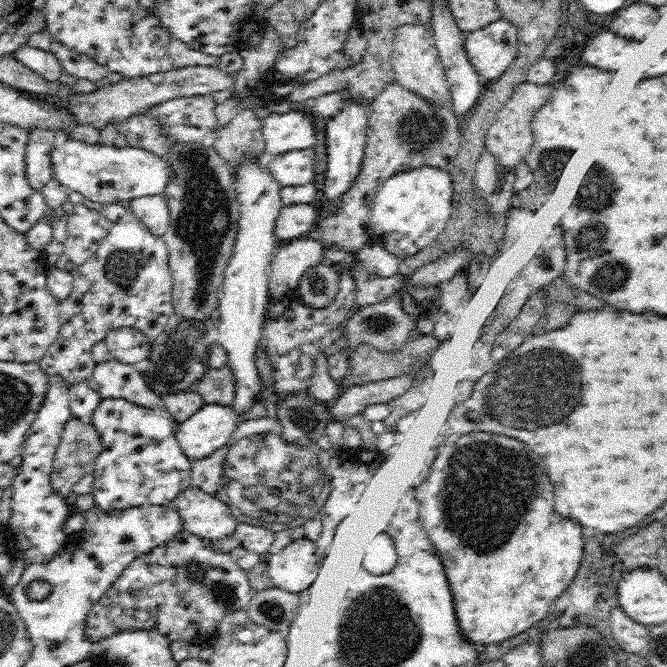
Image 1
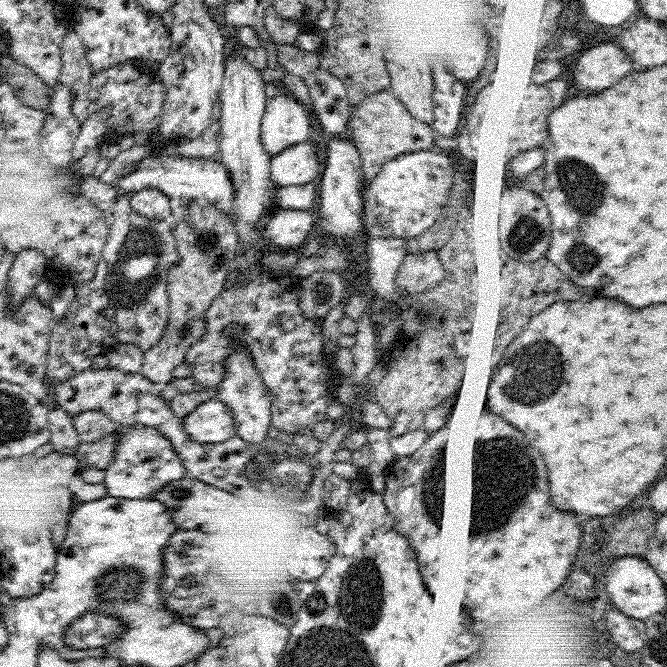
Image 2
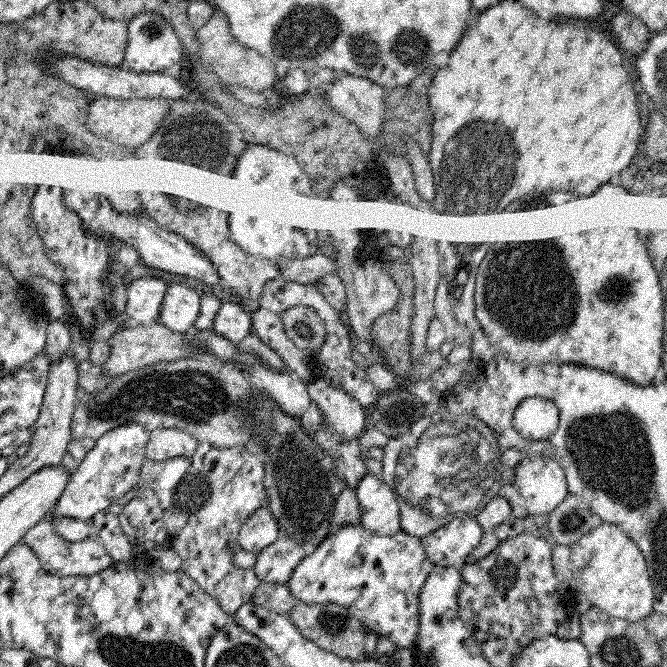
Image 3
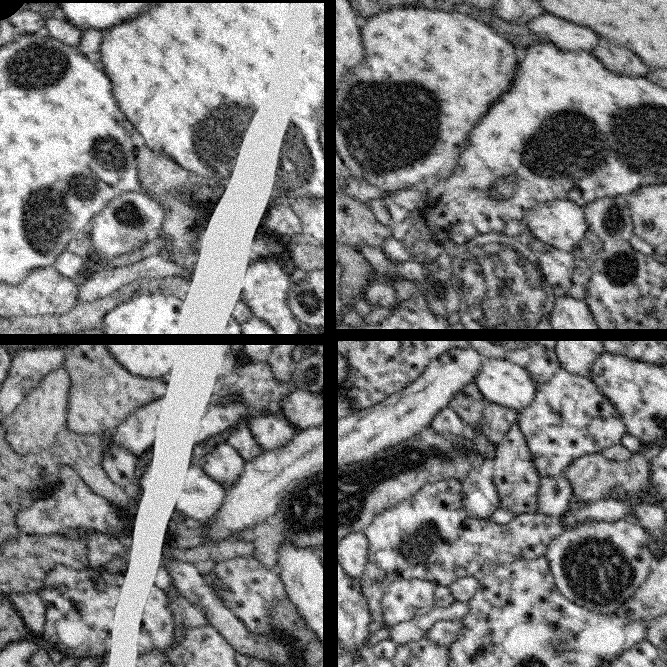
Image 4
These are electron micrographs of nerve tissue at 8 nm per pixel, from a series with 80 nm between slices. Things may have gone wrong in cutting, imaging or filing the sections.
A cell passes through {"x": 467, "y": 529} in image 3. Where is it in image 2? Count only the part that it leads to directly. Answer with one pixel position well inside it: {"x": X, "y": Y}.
{"x": 201, "y": 507}

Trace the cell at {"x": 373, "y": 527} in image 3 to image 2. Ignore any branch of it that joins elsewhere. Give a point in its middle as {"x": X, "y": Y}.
{"x": 211, "y": 422}

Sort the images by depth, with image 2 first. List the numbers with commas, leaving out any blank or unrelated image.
2, 4, 1, 3

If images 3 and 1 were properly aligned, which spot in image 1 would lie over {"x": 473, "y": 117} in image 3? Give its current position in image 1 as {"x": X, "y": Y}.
{"x": 580, "y": 361}

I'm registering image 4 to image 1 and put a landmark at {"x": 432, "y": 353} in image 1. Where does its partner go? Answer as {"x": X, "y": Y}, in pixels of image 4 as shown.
{"x": 302, "y": 239}

